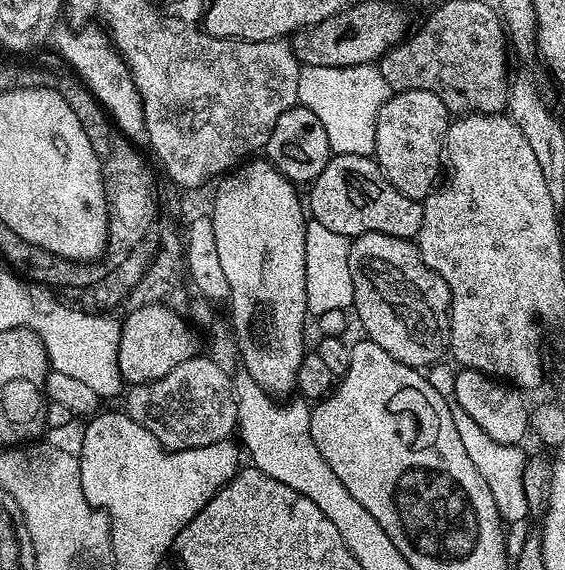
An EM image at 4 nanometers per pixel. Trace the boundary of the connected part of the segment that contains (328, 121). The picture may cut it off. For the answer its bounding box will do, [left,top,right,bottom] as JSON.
[299,63,389,156]

